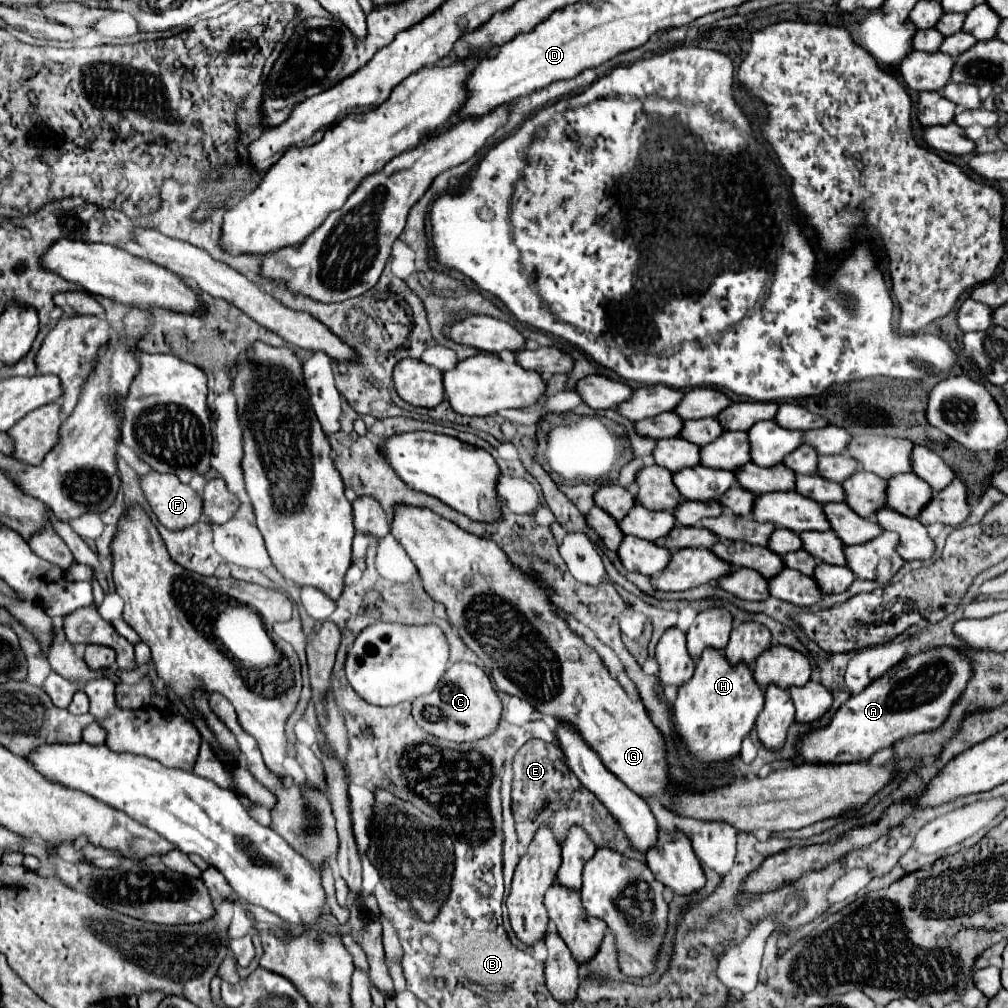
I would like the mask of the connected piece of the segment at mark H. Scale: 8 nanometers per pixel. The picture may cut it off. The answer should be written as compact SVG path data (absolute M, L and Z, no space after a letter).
M705 648L697 662L695 674L679 688L673 704L677 732L685 740L689 752L699 760L727 760L739 754L741 742L755 726L757 714L763 710L765 694L755 682L745 662L731 664L717 648Z

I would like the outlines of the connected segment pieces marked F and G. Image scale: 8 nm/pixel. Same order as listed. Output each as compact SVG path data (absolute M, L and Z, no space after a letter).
M147 472L141 476L141 488L157 516L167 530L181 530L199 520L203 498L183 484L175 474Z
M399 504L393 508L391 534L403 544L405 552L417 566L417 572L423 580L423 588L427 594L445 604L449 622L459 626L459 636L463 642L481 658L485 668L491 672L491 678L497 684L497 690L507 692L511 696L519 696L529 700L537 710L553 716L555 720L565 720L573 724L585 742L601 756L605 768L613 772L623 784L627 784L633 792L643 798L657 798L663 808L667 808L675 816L695 818L695 820L715 820L727 822L739 832L783 832L797 830L809 824L815 824L825 818L839 816L847 810L861 808L877 790L881 790L889 780L893 766L871 766L869 762L853 762L841 766L813 766L801 764L795 768L773 770L765 778L739 778L729 782L727 786L711 788L707 792L685 790L669 782L669 764L667 764L667 742L661 730L649 720L643 702L633 702L623 686L609 674L599 654L583 642L579 634L575 634L563 618L557 616L555 608L549 602L549 592L541 582L513 568L513 564L505 558L505 552L493 540L477 538L461 530L455 522L435 514L429 508Z

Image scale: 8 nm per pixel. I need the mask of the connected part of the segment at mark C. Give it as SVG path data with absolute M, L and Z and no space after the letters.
M455 662L437 688L413 700L413 718L421 728L437 738L453 742L473 742L495 732L501 720L501 698L493 690L489 676L477 664Z

